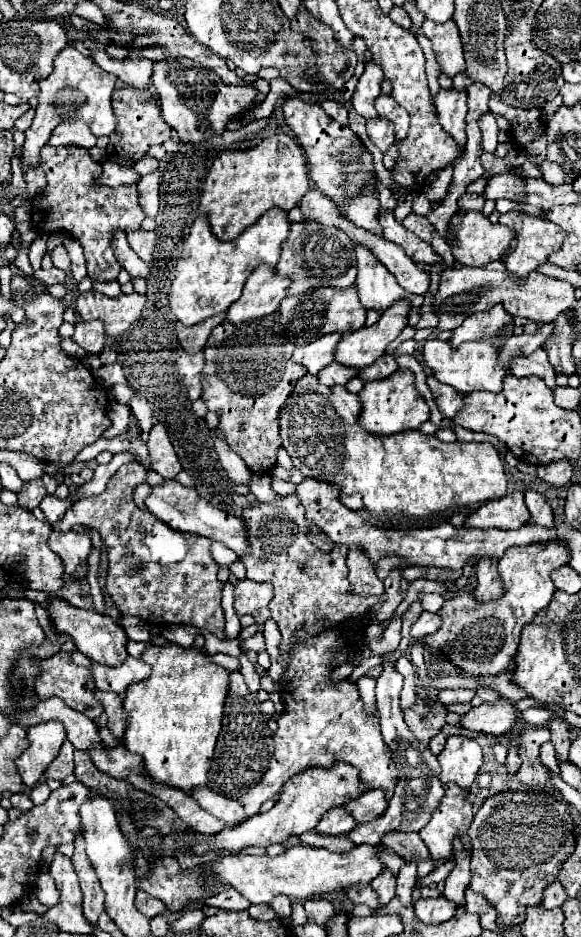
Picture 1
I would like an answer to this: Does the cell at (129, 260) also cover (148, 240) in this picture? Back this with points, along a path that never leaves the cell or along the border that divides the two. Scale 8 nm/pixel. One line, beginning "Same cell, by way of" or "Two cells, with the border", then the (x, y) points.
Two cells, with the border (126, 233), (130, 248), (137, 253), (137, 256), (139, 256), (139, 258), (143, 259), (143, 262), (146, 262), (148, 265), (150, 265)

